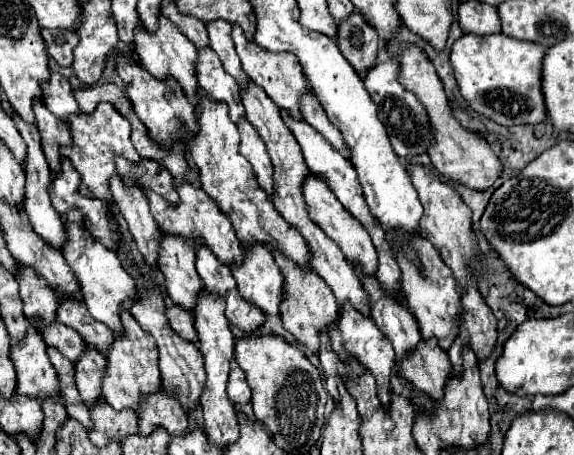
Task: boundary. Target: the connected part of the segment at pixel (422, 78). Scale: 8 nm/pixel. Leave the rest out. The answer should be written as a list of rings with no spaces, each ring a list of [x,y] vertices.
[[[407,47],[401,55],[401,75],[399,81],[417,95],[417,99],[427,107],[429,113],[429,121],[435,129],[435,145],[429,149],[429,159],[433,163],[433,167],[447,179],[455,181],[455,183],[463,183],[465,187],[471,187],[475,191],[485,191],[489,189],[495,179],[501,175],[503,171],[503,163],[495,157],[495,153],[491,151],[491,147],[487,145],[485,139],[481,139],[479,135],[469,133],[467,129],[463,129],[459,125],[459,121],[451,115],[451,107],[447,101],[447,95],[443,91],[443,85],[435,73],[435,67],[431,65],[431,61],[427,59],[427,55],[419,49],[419,47]]]

